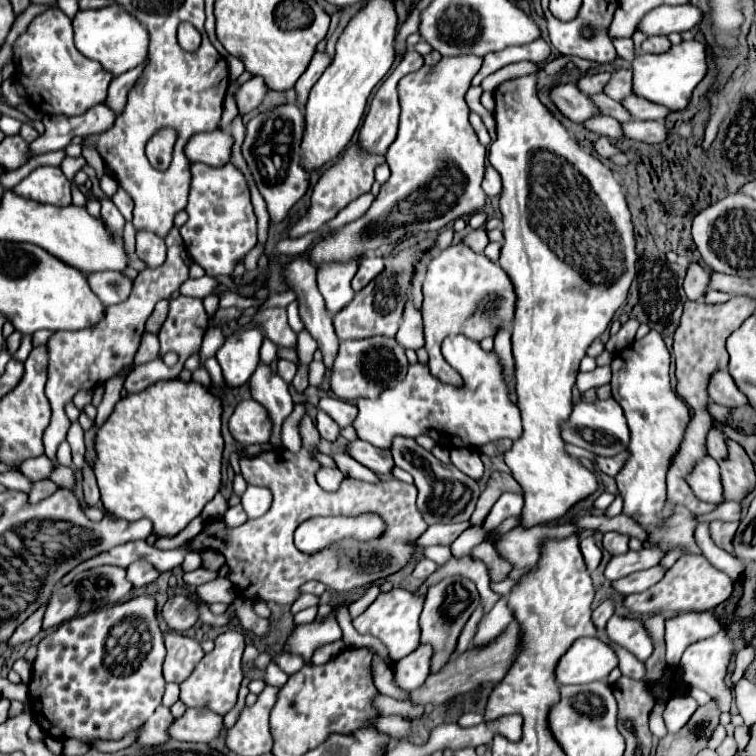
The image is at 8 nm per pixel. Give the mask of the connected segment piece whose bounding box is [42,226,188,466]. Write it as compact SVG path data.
M174 226L166 234L166 246L168 246L168 260L154 270L142 270L140 276L134 280L134 294L122 304L106 308L106 322L102 326L96 326L94 330L78 330L76 334L70 332L54 332L46 344L48 348L48 382L46 392L48 400L52 404L52 422L44 432L44 454L52 460L54 466L58 466L56 460L56 448L60 442L66 440L66 432L70 428L70 420L64 412L64 406L72 400L72 396L78 390L92 390L98 384L104 384L106 380L118 376L128 366L134 364L134 356L140 348L140 340L144 336L146 320L150 318L154 306L162 298L170 298L174 290L182 286L184 280L188 280L188 266L182 262L180 254L184 250L180 230Z

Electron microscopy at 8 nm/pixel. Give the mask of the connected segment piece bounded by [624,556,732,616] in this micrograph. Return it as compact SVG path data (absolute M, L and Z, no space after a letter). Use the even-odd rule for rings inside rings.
M698 556L694 560L678 560L664 578L642 594L630 594L624 598L624 606L638 614L658 614L658 612L702 612L716 608L732 594L732 580L722 576L720 570L698 570Z

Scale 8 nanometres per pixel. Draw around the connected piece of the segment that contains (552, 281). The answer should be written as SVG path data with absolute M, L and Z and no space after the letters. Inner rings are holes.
M526 74L506 80L494 90L494 120L498 136L488 150L488 160L500 172L504 182L500 196L500 212L504 220L500 266L510 276L516 292L512 354L524 434L508 452L504 452L504 462L524 492L526 502L520 516L524 528L562 520L578 502L598 490L594 472L566 452L562 426L572 412L572 390L576 386L580 360L624 304L636 274L630 210L616 174L600 158L578 146L560 120L540 102L536 82L536 74Z

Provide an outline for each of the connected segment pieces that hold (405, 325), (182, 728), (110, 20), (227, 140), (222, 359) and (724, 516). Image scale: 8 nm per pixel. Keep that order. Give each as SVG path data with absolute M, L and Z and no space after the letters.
M408 298L404 314L402 314L402 324L396 334L396 342L404 348L418 350L424 346L424 334L422 334L422 316L420 310L414 306L412 298Z
M188 708L184 716L174 720L170 736L180 742L210 744L224 732L224 718L206 708Z
M110 4L98 10L82 10L74 16L72 26L76 48L84 56L100 62L104 70L108 70L112 76L120 76L146 62L148 30L118 4Z
M214 130L206 134L196 134L186 144L186 154L192 162L204 162L208 166L224 166L232 162L234 138L230 132Z
M240 330L234 336L226 338L224 346L216 352L216 360L222 366L224 380L230 388L238 388L248 382L252 372L260 362L260 346L262 346L260 330Z
M724 502L718 510L706 514L706 516L698 516L700 522L704 520L734 520L740 522L740 518L744 518L744 504L742 502Z

